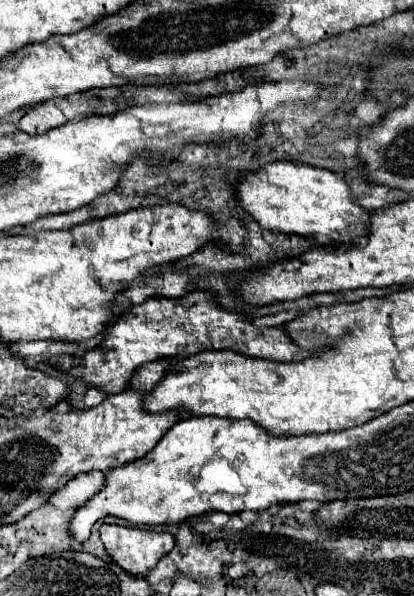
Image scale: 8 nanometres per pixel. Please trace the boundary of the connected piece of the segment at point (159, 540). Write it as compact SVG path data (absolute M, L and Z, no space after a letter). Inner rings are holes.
M103 524L101 542L121 568L131 574L143 576L145 572L155 568L161 556L173 550L175 536L169 532Z

